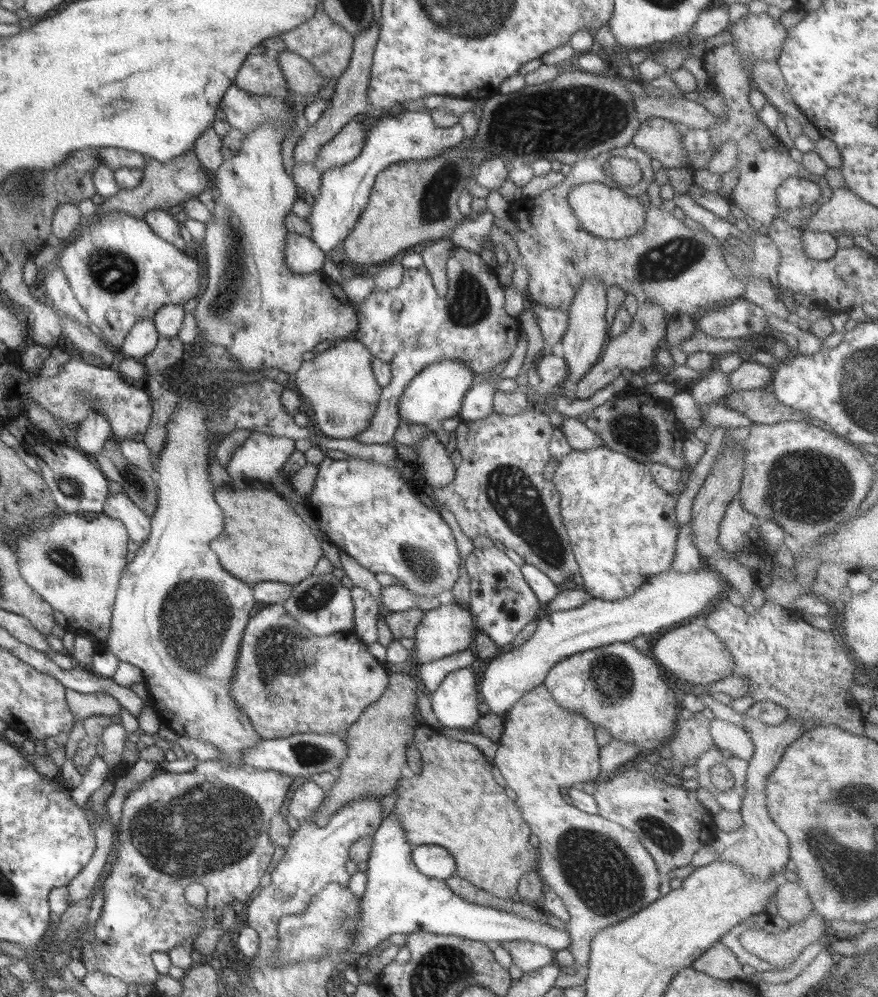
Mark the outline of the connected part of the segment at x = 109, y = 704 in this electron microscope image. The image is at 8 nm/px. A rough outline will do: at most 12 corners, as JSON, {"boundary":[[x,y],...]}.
{"boundary":[[66,687],[78,720],[118,714],[121,704],[104,692],[82,694]]}

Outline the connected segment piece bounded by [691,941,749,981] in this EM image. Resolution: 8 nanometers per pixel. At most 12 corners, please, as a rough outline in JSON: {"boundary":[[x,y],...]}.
{"boundary":[[720,941],[692,964],[720,981],[748,980],[743,964]]}

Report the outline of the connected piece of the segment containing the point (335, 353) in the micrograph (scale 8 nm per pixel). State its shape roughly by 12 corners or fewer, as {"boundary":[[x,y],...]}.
{"boundary":[[356,337],[302,361],[296,392],[311,425],[354,439],[381,395]]}

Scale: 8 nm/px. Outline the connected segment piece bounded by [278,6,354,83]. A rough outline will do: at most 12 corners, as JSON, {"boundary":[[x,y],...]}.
{"boundary":[[322,6],[278,38],[326,83],[352,58],[354,37]]}

